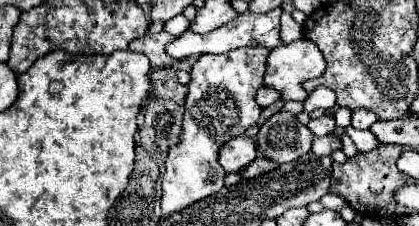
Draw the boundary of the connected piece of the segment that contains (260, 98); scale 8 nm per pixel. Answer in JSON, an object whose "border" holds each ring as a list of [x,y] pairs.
{"border":[[[266,86],[258,88],[258,92],[256,92],[254,98],[256,98],[256,104],[258,104],[260,108],[266,108],[266,106],[278,102],[278,94],[274,94],[274,90],[266,90]]]}

